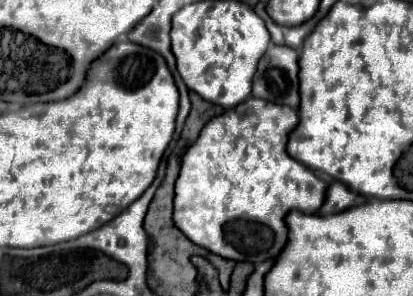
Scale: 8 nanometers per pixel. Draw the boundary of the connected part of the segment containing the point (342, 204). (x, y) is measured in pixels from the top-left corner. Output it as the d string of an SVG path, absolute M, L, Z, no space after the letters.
M332 181L330 187L328 187L328 193L326 193L326 201L320 207L320 213L322 215L340 213L340 211L346 211L348 207L356 207L356 205L362 205L362 203L366 203L366 199L362 195L352 193L346 185L342 185L338 181Z

